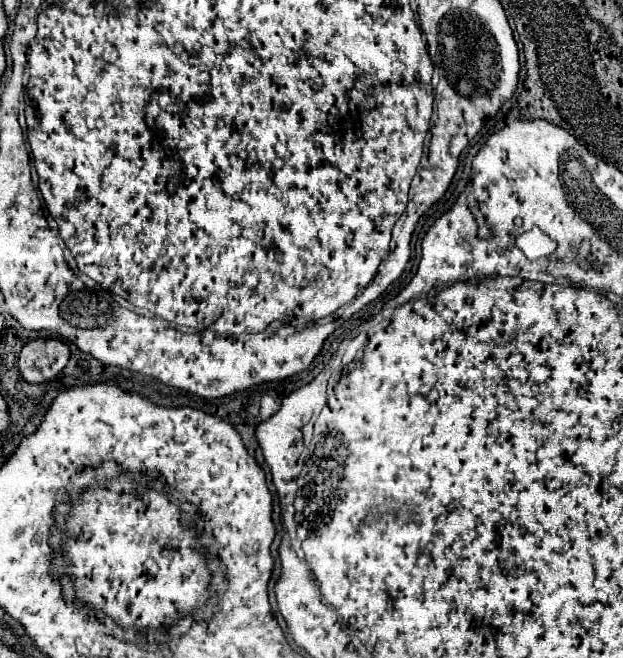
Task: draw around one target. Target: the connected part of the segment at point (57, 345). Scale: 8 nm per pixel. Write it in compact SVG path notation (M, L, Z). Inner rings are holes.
M33 340L19 356L21 376L29 384L43 384L63 372L69 362L69 348L61 340Z

